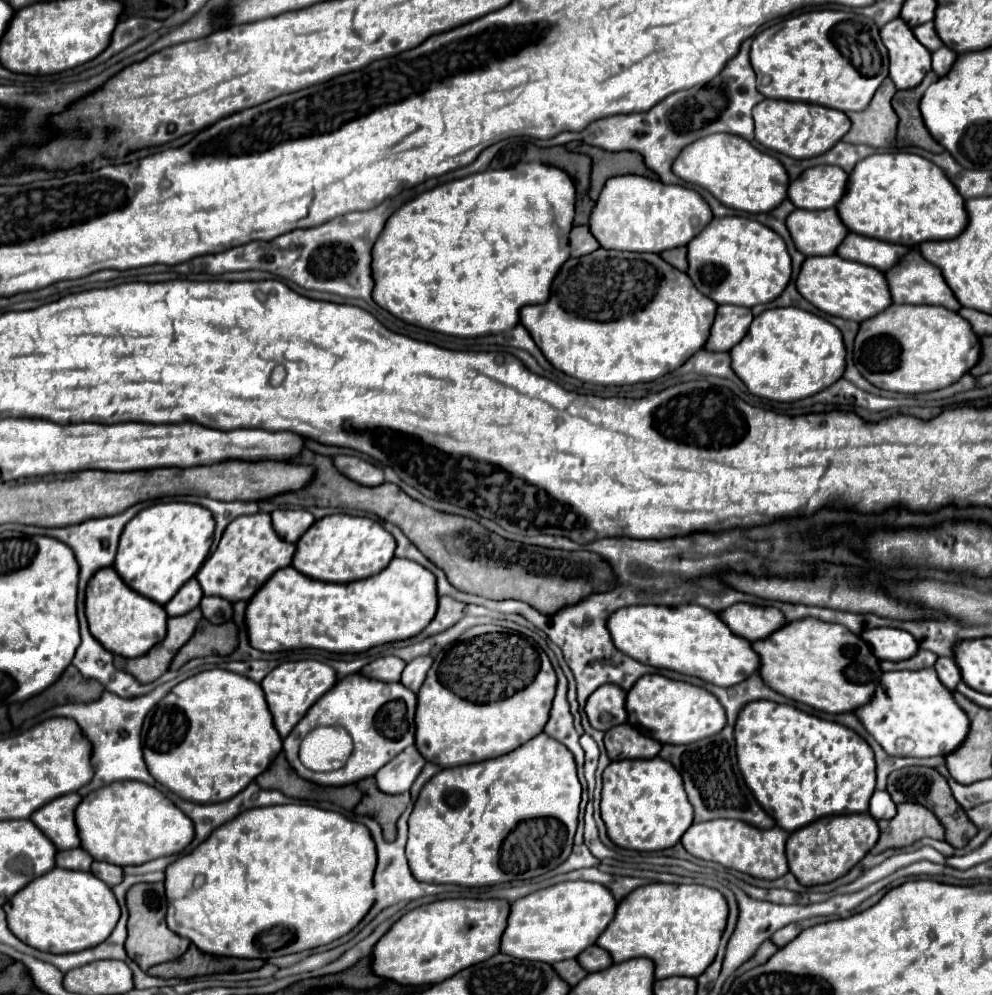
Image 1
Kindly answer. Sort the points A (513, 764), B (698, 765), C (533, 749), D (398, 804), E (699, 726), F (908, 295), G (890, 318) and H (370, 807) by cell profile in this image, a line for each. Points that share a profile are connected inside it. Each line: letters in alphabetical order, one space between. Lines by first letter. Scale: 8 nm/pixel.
A C
B
D H
E
F
G

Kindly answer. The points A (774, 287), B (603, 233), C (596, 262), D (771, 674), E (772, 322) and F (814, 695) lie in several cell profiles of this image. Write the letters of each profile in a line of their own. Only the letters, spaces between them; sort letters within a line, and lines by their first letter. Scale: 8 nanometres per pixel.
A
B
C
D F
E

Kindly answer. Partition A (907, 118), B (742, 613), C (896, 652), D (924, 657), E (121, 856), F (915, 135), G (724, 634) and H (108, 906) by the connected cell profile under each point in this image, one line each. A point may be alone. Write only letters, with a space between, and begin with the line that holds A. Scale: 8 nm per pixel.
A F
B
C
D
E
G
H

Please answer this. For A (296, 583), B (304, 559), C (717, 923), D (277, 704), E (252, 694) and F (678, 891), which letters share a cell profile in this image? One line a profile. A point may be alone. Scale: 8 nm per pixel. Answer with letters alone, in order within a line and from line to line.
A
B
C F
D
E

